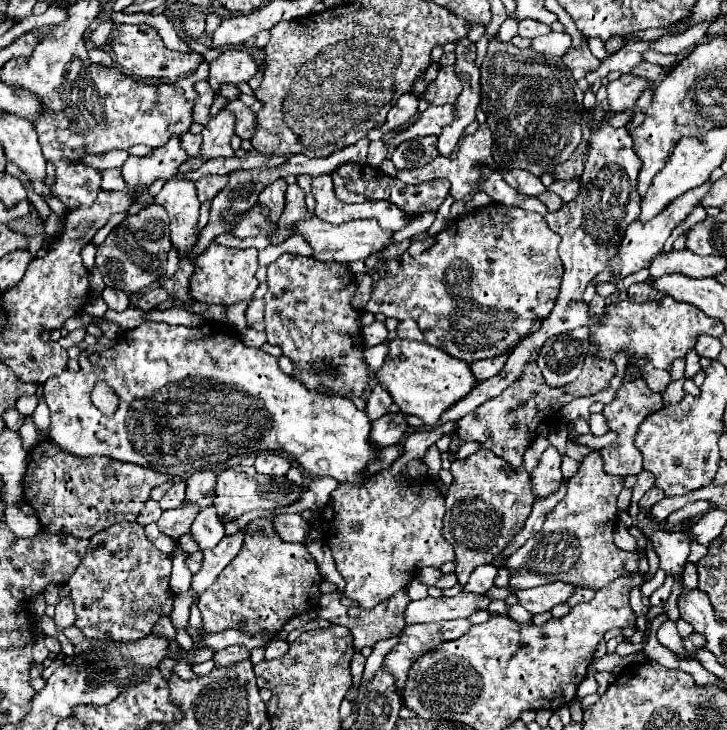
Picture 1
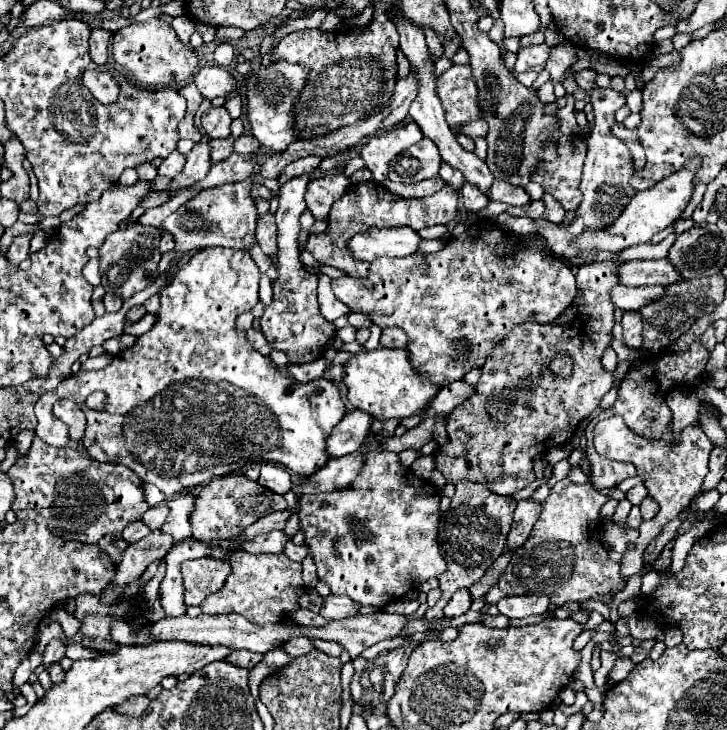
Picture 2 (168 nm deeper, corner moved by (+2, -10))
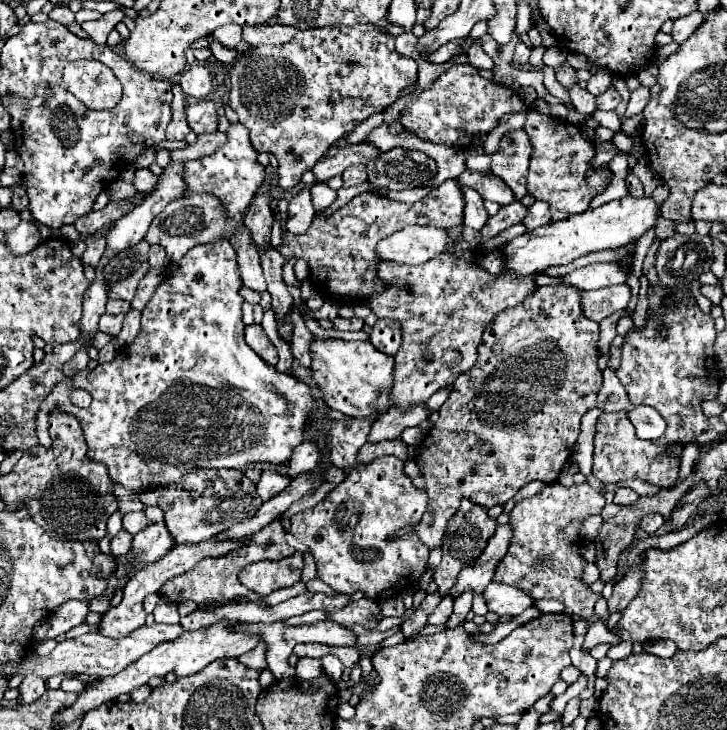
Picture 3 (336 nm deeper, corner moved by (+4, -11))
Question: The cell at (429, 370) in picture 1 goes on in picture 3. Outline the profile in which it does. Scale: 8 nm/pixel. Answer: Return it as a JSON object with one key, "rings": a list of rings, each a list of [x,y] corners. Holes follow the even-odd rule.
{"rings":[[[314,337],[310,343],[312,379],[322,389],[324,403],[350,417],[366,417],[388,411],[388,393],[394,371],[394,357],[374,349],[370,341],[342,341]]]}

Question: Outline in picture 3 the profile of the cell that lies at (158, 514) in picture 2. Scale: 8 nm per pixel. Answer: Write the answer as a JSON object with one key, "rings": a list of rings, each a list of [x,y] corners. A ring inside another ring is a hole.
{"rings":[[[142,511],[126,513],[122,517],[122,529],[128,531],[130,535],[136,535],[138,531],[142,531],[142,527],[146,527],[146,515],[142,515]]]}

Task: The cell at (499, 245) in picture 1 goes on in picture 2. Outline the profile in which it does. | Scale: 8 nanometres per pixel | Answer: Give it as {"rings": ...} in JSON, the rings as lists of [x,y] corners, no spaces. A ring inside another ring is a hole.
{"rings":[[[474,222],[462,236],[452,238],[434,254],[416,252],[404,258],[378,258],[370,264],[366,278],[342,276],[332,280],[332,292],[352,312],[366,314],[376,326],[402,328],[408,334],[406,348],[414,370],[418,370],[420,376],[446,386],[462,380],[472,368],[482,368],[494,346],[500,344],[514,326],[524,322],[554,322],[554,318],[558,318],[576,298],[576,278],[566,264],[544,250],[544,240],[540,236],[524,240],[504,232],[496,222]]]}

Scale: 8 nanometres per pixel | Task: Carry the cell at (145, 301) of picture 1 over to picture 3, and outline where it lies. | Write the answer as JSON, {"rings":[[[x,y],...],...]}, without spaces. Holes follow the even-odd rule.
{"rings":[[[104,313],[100,317],[100,331],[102,333],[108,333],[108,335],[118,335],[120,329],[122,329],[122,321],[124,321],[124,315],[108,315]]]}

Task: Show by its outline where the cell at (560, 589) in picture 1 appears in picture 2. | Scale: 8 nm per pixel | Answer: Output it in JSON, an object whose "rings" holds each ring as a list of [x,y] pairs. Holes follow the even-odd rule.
{"rings":[[[516,596],[516,598],[502,598],[498,602],[500,614],[508,618],[528,618],[528,616],[542,616],[548,612],[550,598],[548,596]]]}

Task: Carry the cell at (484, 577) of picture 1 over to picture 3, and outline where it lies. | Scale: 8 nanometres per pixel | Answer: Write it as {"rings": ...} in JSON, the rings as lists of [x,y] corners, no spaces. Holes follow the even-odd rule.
{"rings":[[[448,595],[438,603],[438,607],[432,611],[432,615],[428,617],[428,625],[442,625],[442,623],[446,623],[446,619],[450,617],[450,611],[452,611],[452,603],[454,601],[450,601],[448,599]]]}

